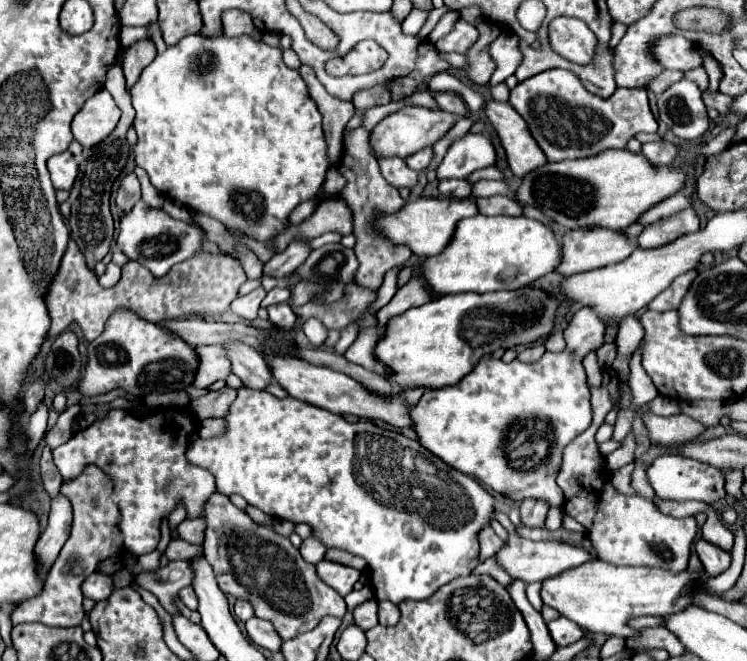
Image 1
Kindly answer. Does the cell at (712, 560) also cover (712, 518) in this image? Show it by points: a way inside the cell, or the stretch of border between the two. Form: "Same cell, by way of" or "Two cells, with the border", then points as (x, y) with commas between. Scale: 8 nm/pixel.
Two cells, with the border (702, 537), (705, 540), (711, 541), (713, 544), (716, 544), (717, 546), (719, 546), (719, 548), (722, 548), (726, 552), (731, 553)

